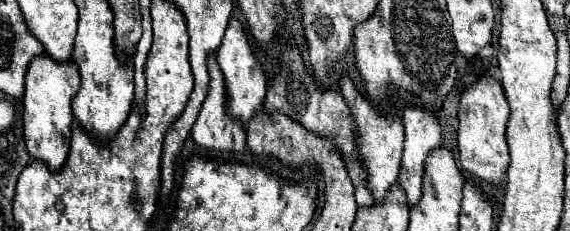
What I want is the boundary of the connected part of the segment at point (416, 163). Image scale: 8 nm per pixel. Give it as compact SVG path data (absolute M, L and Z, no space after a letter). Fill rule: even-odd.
M417 105L403 107L405 123L405 147L401 157L399 183L407 193L409 205L415 205L421 199L423 185L423 163L431 149L441 145L441 127L435 113L425 111Z

